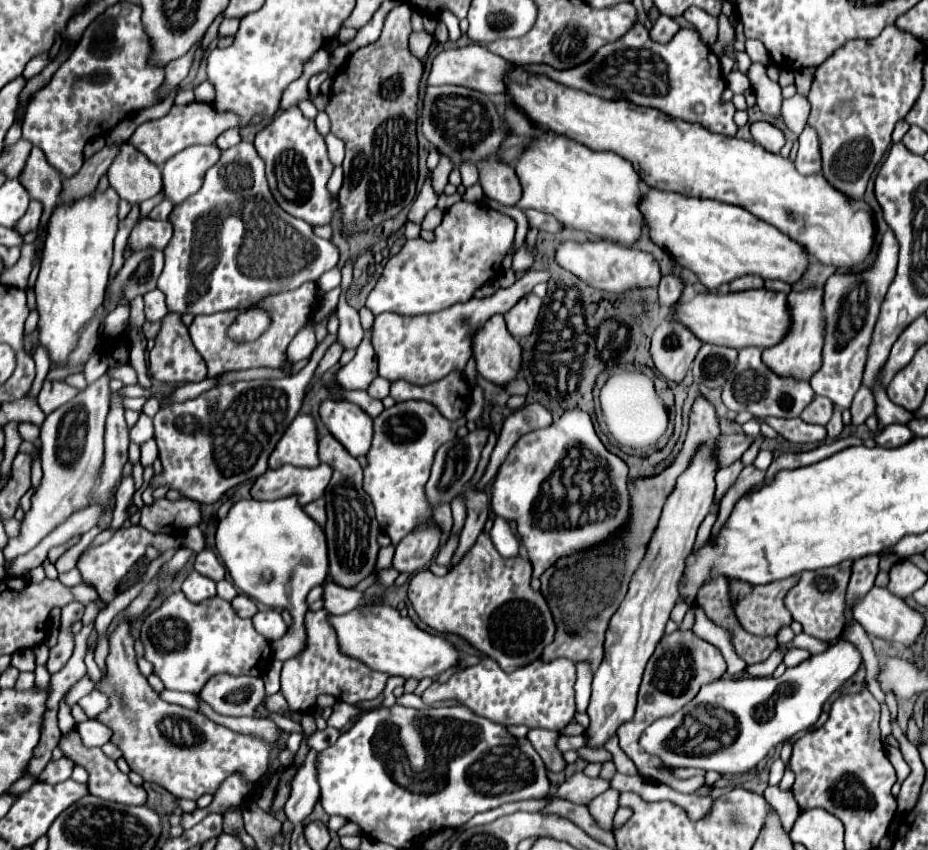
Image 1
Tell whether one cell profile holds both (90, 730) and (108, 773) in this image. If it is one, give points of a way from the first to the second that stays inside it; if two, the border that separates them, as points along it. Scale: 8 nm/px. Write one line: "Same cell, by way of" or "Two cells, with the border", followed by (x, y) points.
Two cells, with the border (75, 729), (76, 732), (80, 735), (80, 738), (82, 739), (84, 746), (87, 746), (88, 748), (101, 747)

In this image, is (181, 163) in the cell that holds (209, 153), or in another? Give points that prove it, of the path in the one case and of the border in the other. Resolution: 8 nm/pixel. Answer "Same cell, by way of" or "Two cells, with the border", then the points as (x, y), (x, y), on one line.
Same cell, by way of (204, 148)

